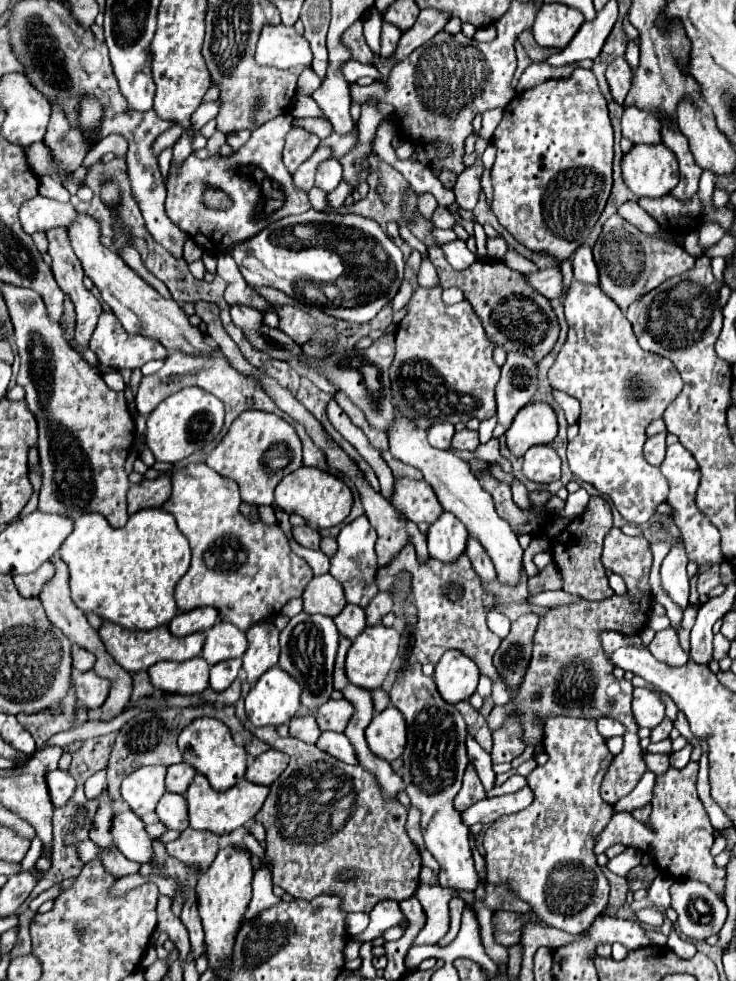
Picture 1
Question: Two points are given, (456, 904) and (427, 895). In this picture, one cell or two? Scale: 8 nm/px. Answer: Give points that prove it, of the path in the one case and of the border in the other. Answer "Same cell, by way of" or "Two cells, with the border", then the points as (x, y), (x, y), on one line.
Two cells, with the border (438, 945), (438, 942), (440, 942), (440, 940), (444, 938), (444, 936), (446, 936), (446, 934), (449, 931), (449, 902), (455, 895)

